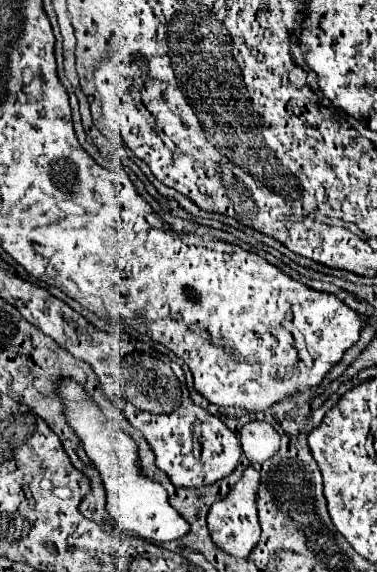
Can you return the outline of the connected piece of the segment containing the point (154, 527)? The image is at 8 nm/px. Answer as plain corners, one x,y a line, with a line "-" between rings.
64,382
60,386
60,396
64,400
68,424
72,426
72,430
76,430
88,458
102,476
108,494
108,512
118,522
118,526
152,542
168,542
184,536
188,532
188,522
168,504
166,490
154,480
148,480
140,474
140,468
136,466
134,440
126,432
122,432
112,420
104,418
98,406
88,398
88,394
84,394
84,390
76,382

